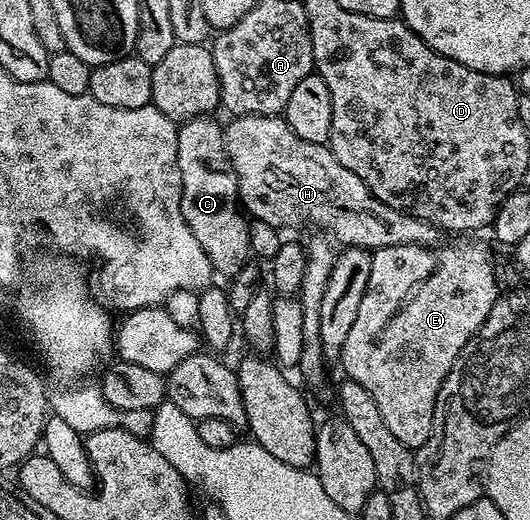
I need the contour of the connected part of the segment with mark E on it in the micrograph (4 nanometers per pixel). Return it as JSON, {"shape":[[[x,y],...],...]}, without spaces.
{"shape":[[[473,238],[466,240],[469,240],[466,244],[446,243],[434,248],[408,244],[376,249],[372,253],[371,281],[398,284],[405,300],[398,304],[393,300],[381,300],[385,296],[384,290],[370,286],[363,302],[359,302],[359,314],[355,314],[355,322],[347,333],[347,342],[343,342],[339,364],[345,367],[344,375],[359,382],[359,386],[363,386],[363,390],[375,398],[375,406],[379,406],[379,414],[383,414],[383,422],[387,422],[391,434],[414,450],[421,448],[423,442],[431,438],[439,390],[455,358],[459,358],[465,343],[479,330],[479,326],[483,326],[499,295],[497,272],[493,269],[493,256],[488,246],[476,244]]]}

